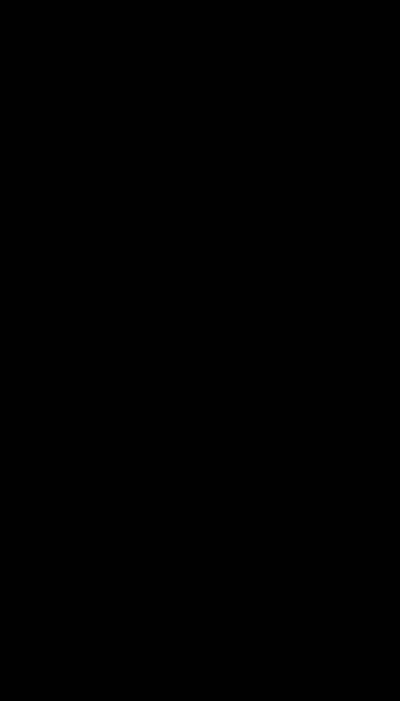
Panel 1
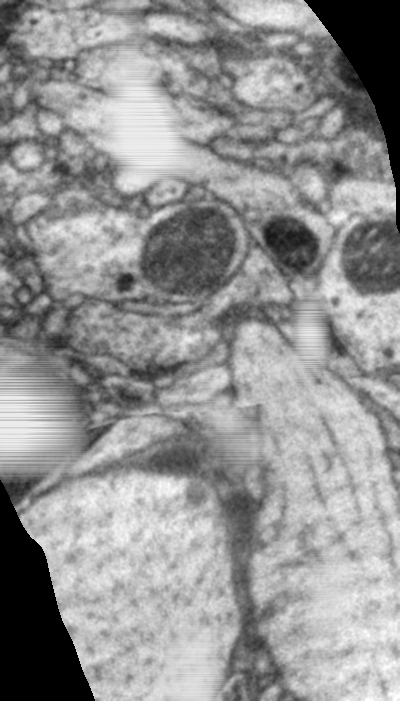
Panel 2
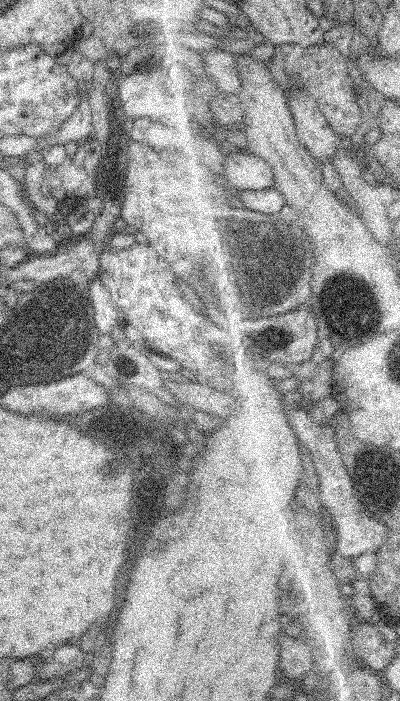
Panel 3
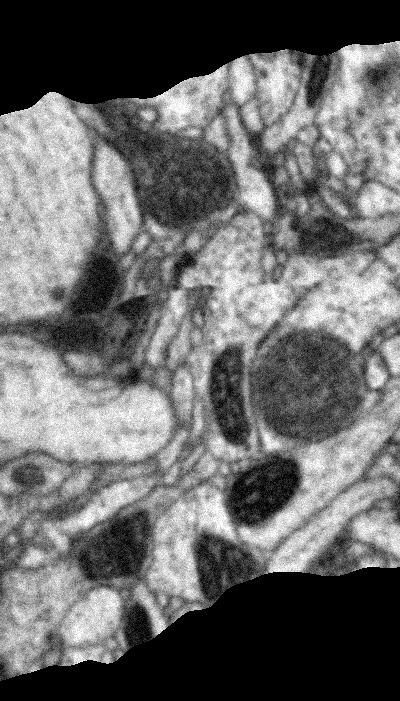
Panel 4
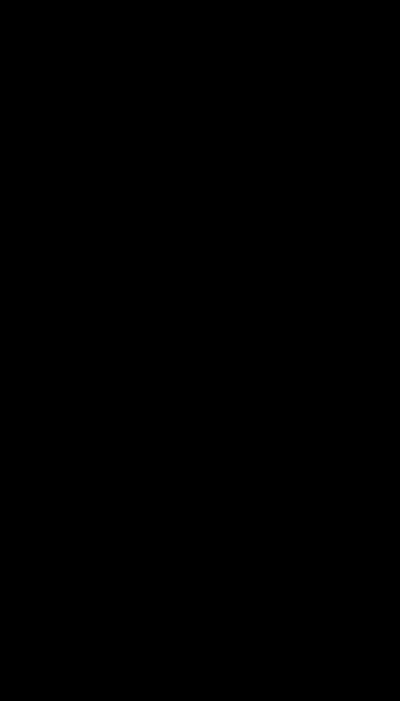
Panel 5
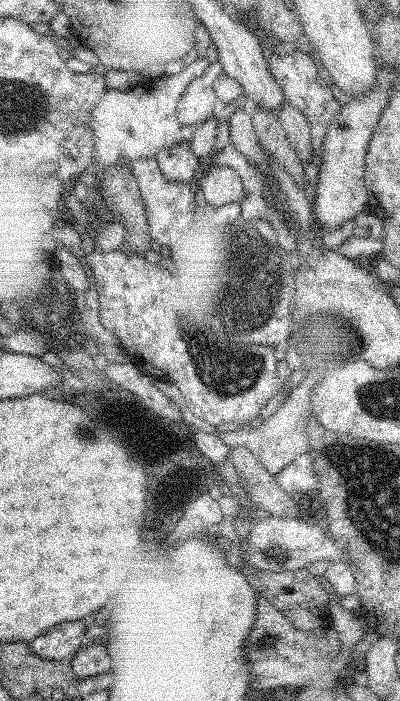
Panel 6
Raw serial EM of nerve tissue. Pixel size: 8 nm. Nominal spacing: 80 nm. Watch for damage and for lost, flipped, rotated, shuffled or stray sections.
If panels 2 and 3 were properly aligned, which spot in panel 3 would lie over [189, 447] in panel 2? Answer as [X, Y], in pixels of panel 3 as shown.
[121, 423]

